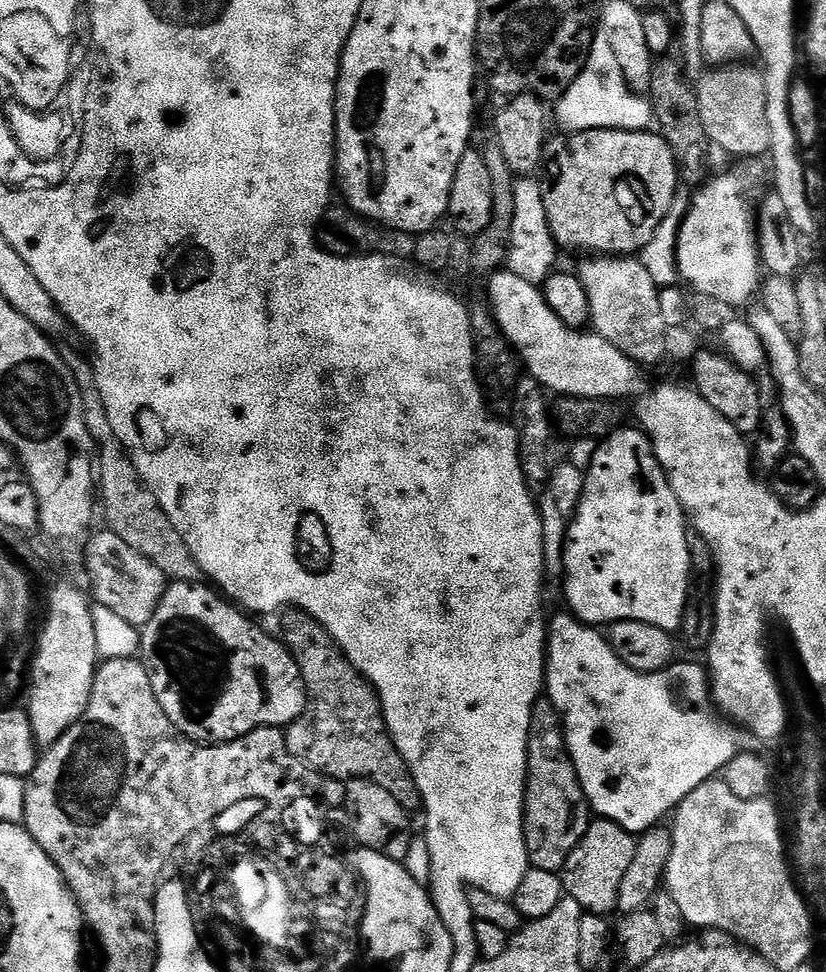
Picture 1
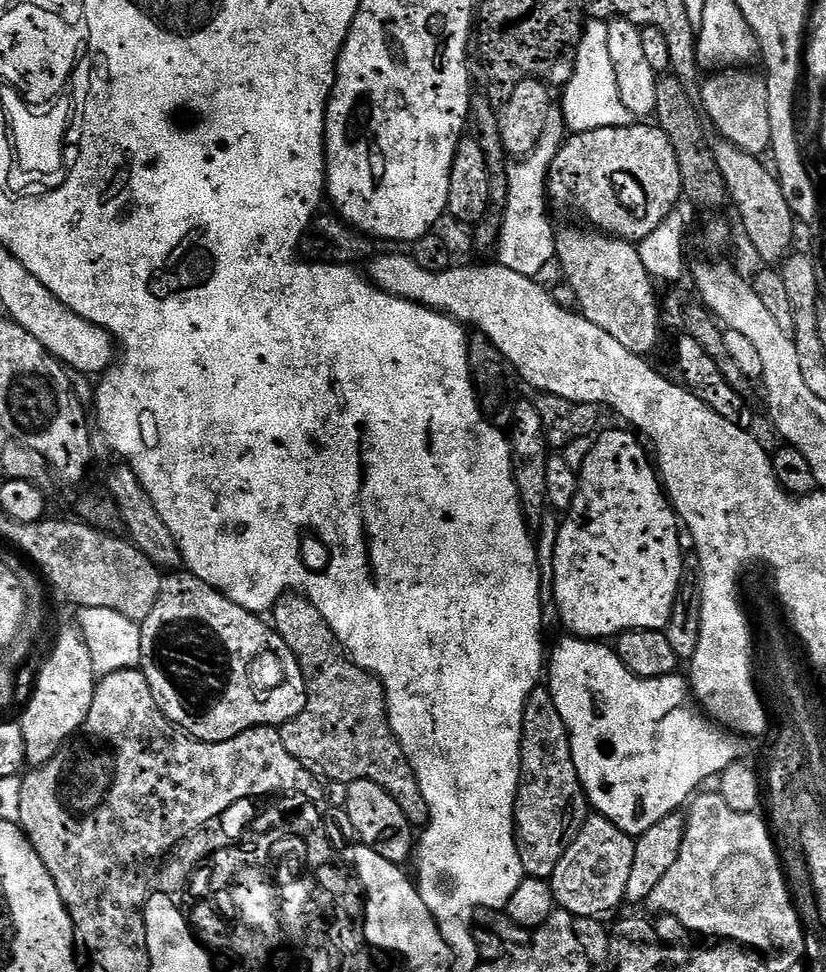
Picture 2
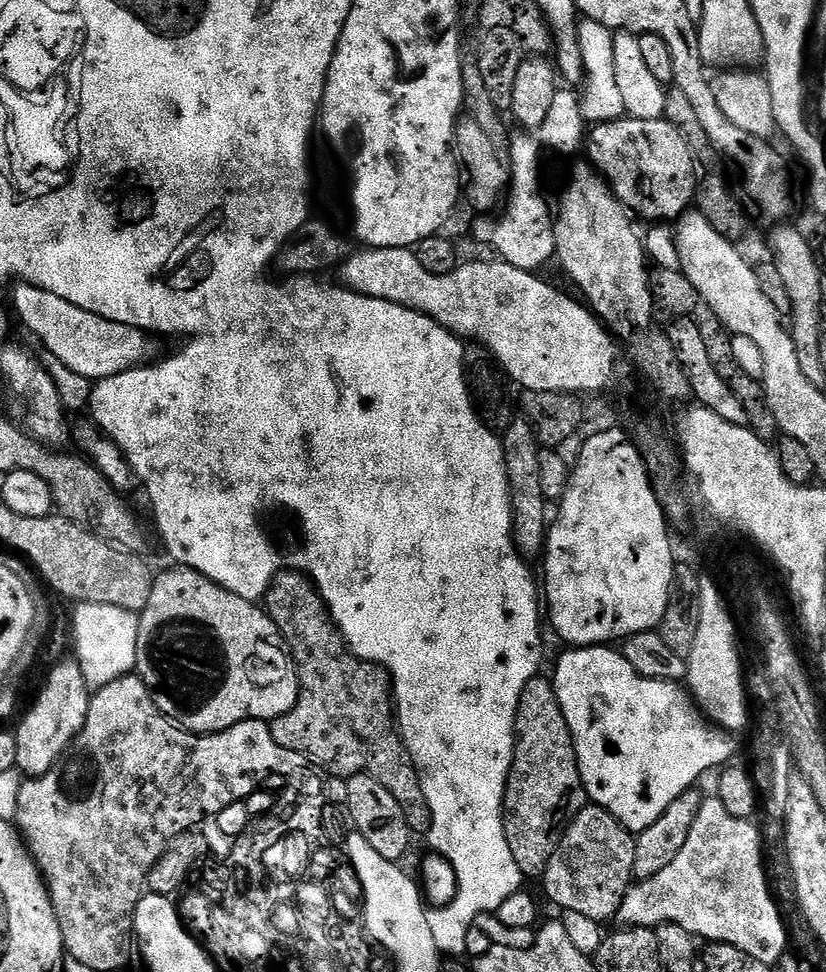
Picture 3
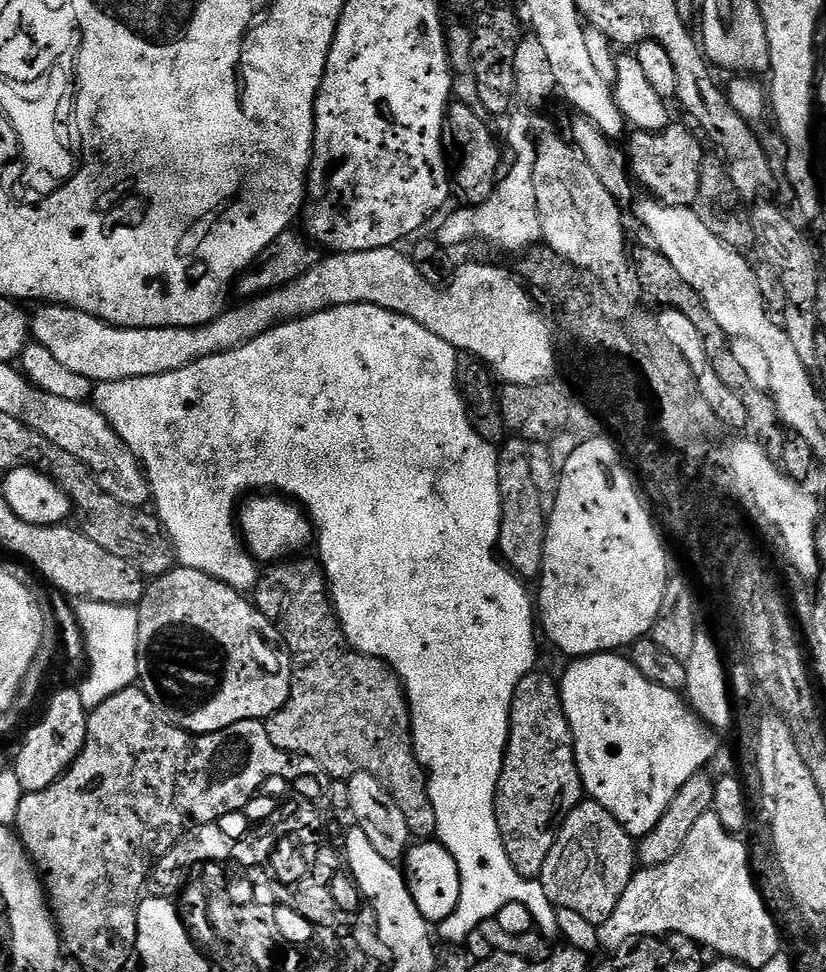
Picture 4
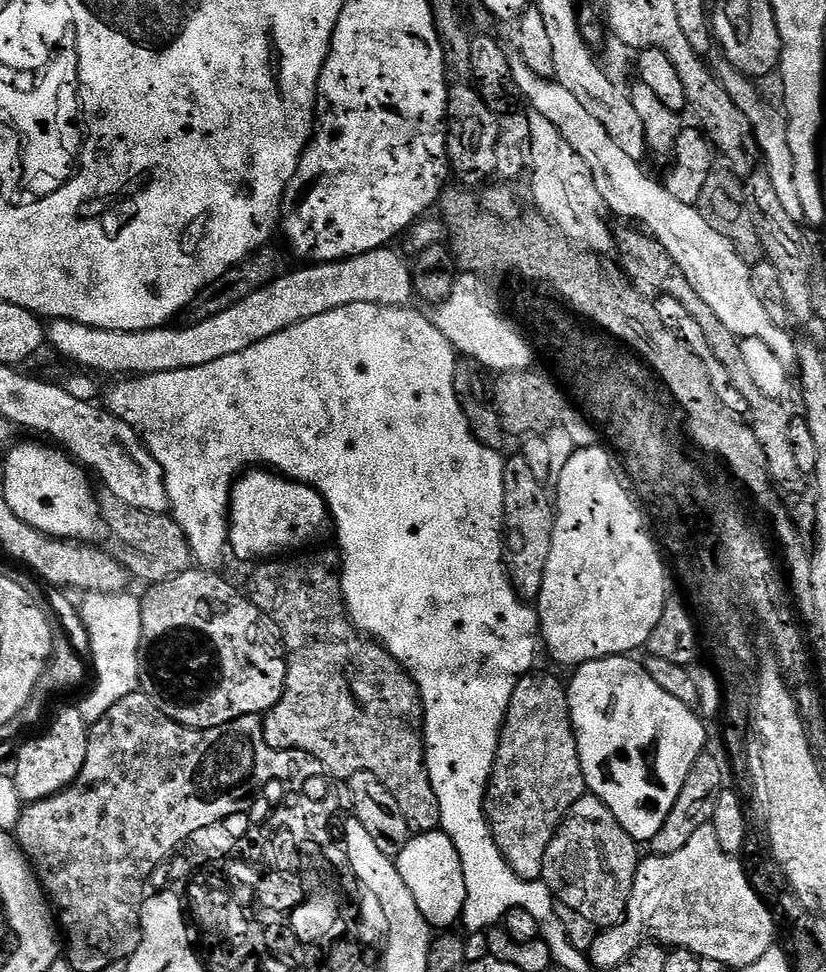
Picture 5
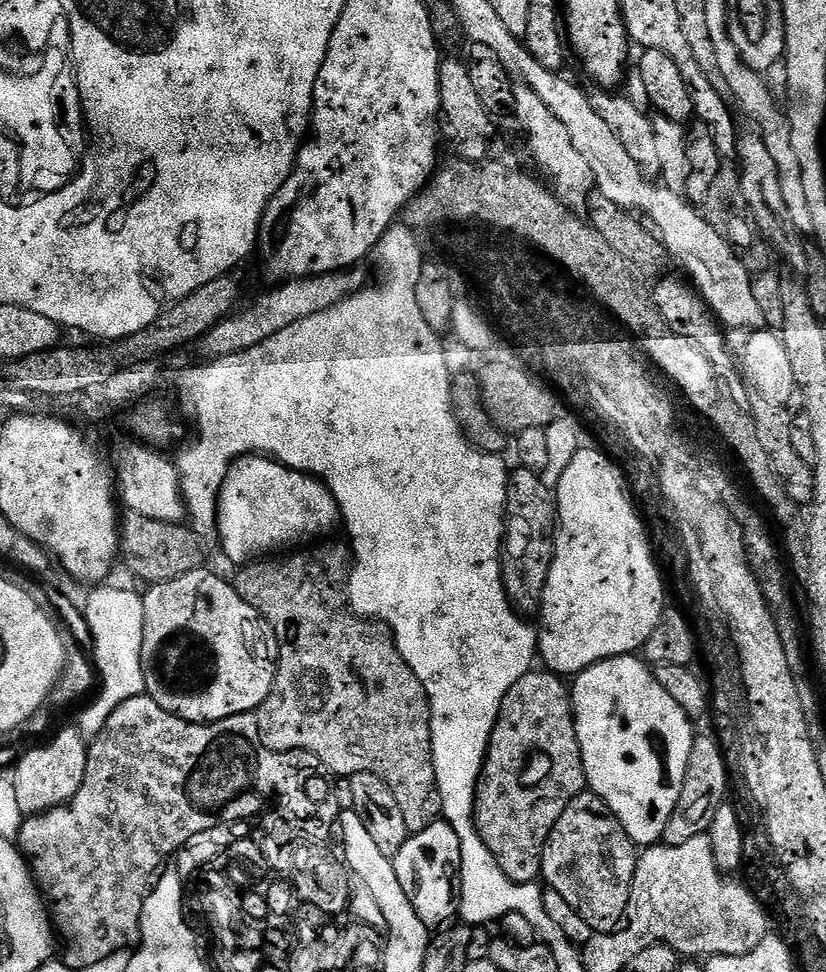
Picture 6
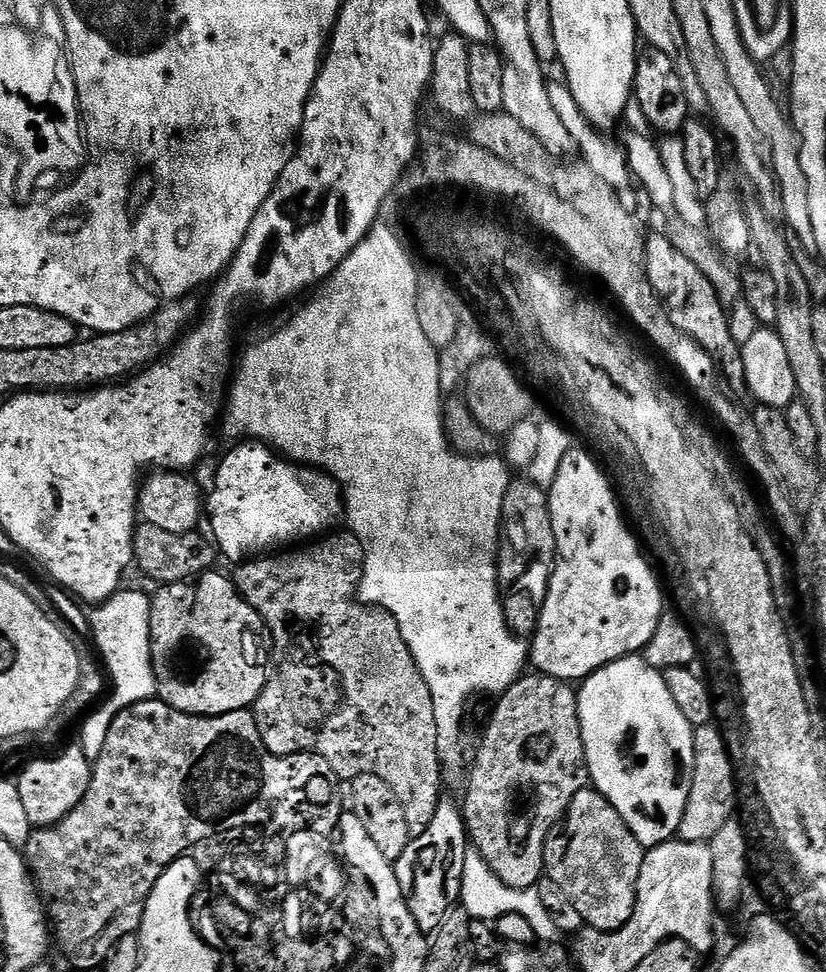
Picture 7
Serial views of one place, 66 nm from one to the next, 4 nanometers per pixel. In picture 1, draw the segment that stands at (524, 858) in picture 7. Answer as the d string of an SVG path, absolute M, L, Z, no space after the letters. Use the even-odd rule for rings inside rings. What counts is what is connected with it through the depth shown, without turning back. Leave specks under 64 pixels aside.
M537 700L532 710L532 733L528 735L528 785L524 791L524 837L528 851L529 865L538 870L550 870L559 873L563 869L566 858L578 846L578 842L586 834L590 823L590 805L582 790L580 780L576 776L576 767L572 755L568 752L568 743L564 740L562 721L551 700Z

